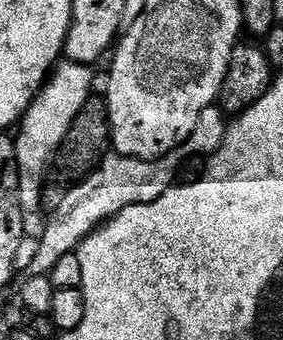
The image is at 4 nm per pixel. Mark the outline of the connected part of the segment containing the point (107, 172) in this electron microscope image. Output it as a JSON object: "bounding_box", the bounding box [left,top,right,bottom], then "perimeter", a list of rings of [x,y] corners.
{"bounding_box":[30,105,228,275],"perimeter":[[[214,105],[201,112],[197,128],[191,133],[189,140],[185,140],[183,146],[178,146],[176,150],[163,158],[158,158],[156,162],[127,158],[124,154],[114,152],[108,153],[103,163],[88,178],[68,190],[65,200],[61,200],[61,204],[50,215],[47,231],[39,238],[39,251],[33,259],[30,273],[50,275],[51,270],[63,256],[76,253],[80,244],[104,222],[116,218],[125,208],[133,204],[149,204],[160,198],[176,181],[184,163],[193,159],[191,157],[194,154],[210,156],[221,148],[228,129],[228,115],[218,105]]]}

